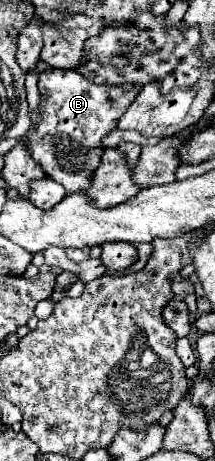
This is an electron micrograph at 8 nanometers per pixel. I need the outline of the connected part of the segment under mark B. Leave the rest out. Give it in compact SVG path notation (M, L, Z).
M46 69L46 71L42 71L38 75L38 87L40 87L40 95L42 95L42 87L44 87L44 95L40 97L38 109L30 113L32 127L26 133L24 141L28 143L28 149L30 149L32 157L34 157L34 161L38 161L42 165L42 169L46 171L46 175L50 179L64 185L64 189L68 193L84 191L90 185L92 171L100 163L102 137L106 133L110 133L112 129L116 129L118 117L122 117L122 113L134 101L140 87L138 85L122 85L122 87L112 89L108 85L94 85L94 83L90 83L88 79L84 79L80 73L76 73L72 69L70 71L66 71L66 69Z

